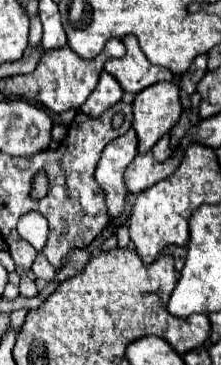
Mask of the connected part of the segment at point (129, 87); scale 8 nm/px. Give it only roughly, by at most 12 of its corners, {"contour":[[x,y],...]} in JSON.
{"contour":[[135,35],[123,37],[125,57],[109,59],[105,71],[123,91],[139,93],[173,81],[169,69],[149,63]]}

